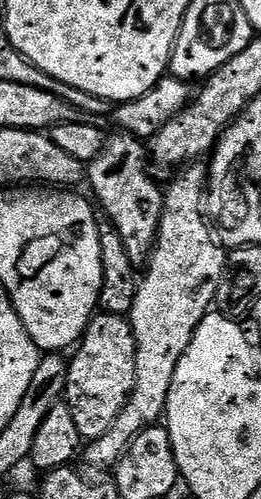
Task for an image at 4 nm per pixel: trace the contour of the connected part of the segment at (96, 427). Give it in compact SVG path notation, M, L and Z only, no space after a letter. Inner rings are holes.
M105 311L92 316L73 355L67 365L65 402L73 410L80 437L90 442L111 429L135 385L137 346L130 319Z

